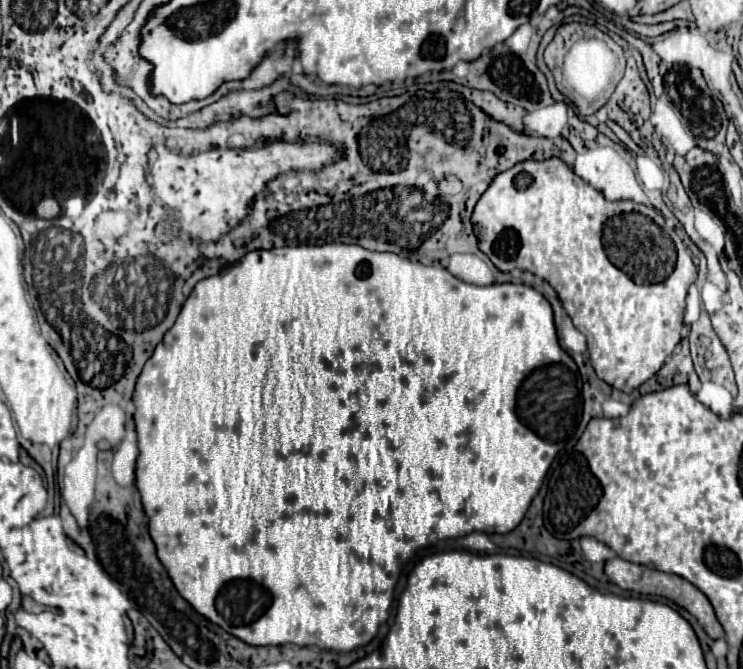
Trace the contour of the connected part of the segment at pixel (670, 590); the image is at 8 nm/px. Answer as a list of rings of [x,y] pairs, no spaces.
[[[611,558],[605,562],[605,574],[609,576],[609,580],[613,584],[617,584],[619,588],[623,590],[633,590],[633,592],[639,592],[639,594],[651,594],[651,596],[663,596],[675,604],[679,604],[681,608],[685,608],[689,614],[693,614],[699,624],[705,628],[705,632],[711,636],[711,638],[723,638],[723,628],[721,624],[717,622],[715,618],[715,612],[713,612],[713,606],[711,602],[707,600],[707,596],[697,588],[693,586],[689,580],[677,576],[677,574],[665,574],[665,572],[659,572],[655,568],[649,568],[649,566],[641,566],[641,564],[633,564],[633,562],[627,562],[623,558]]]

